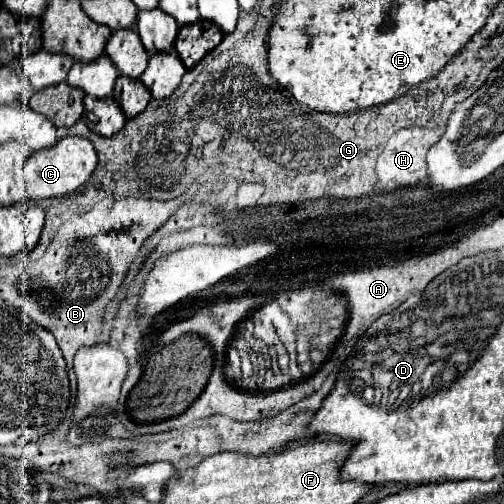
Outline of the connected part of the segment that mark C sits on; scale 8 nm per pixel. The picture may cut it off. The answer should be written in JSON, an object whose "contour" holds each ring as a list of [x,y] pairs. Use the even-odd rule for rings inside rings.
{"contour":[[[67,135],[59,139],[55,145],[29,153],[25,159],[27,169],[27,195],[31,199],[47,199],[47,197],[63,197],[79,189],[93,173],[97,165],[97,153],[91,141],[79,135]]]}

